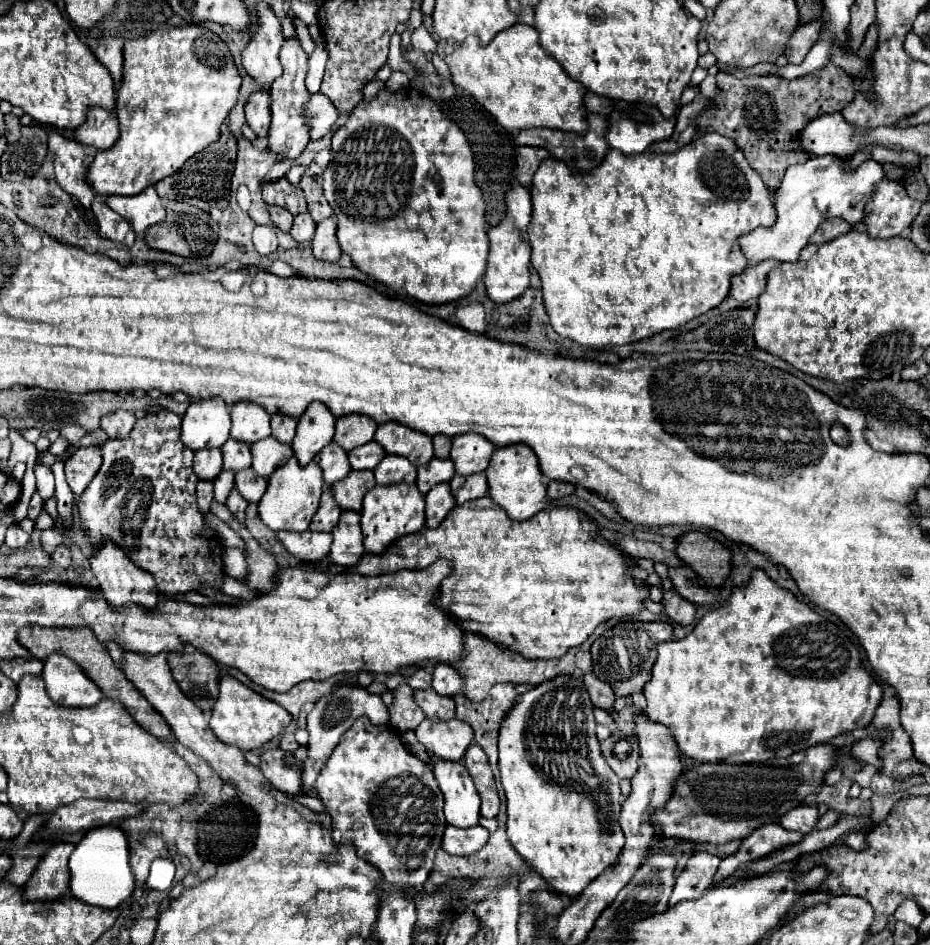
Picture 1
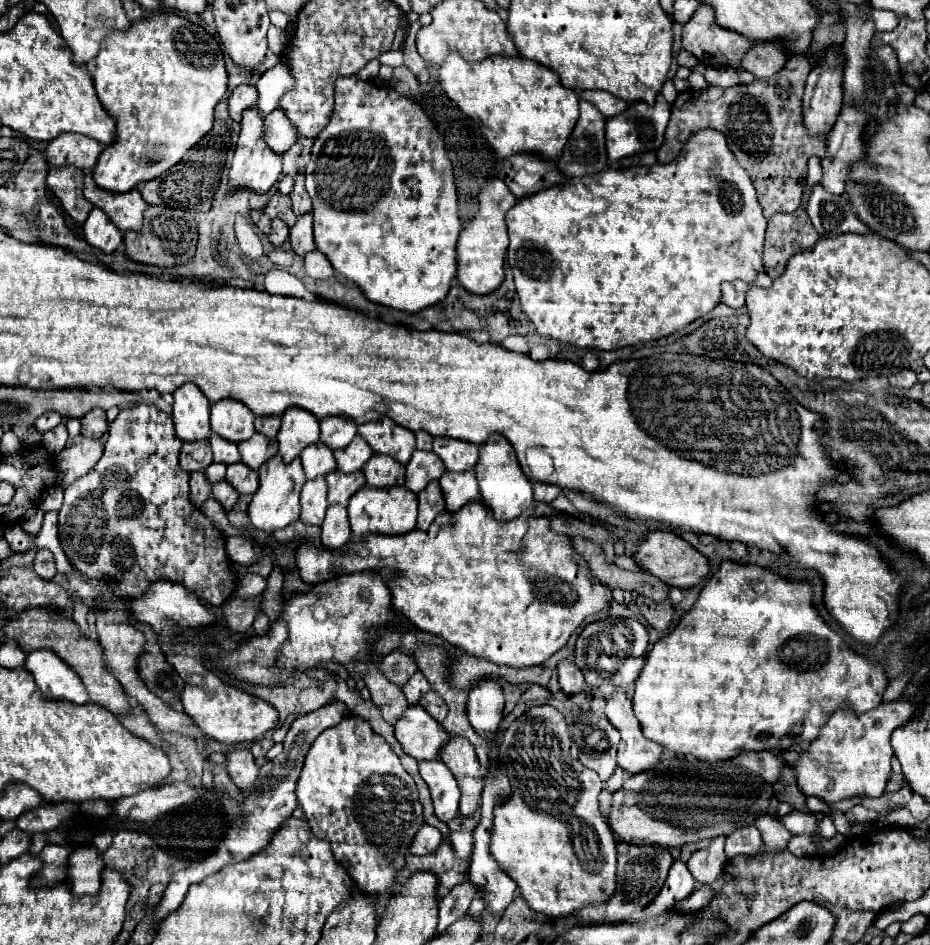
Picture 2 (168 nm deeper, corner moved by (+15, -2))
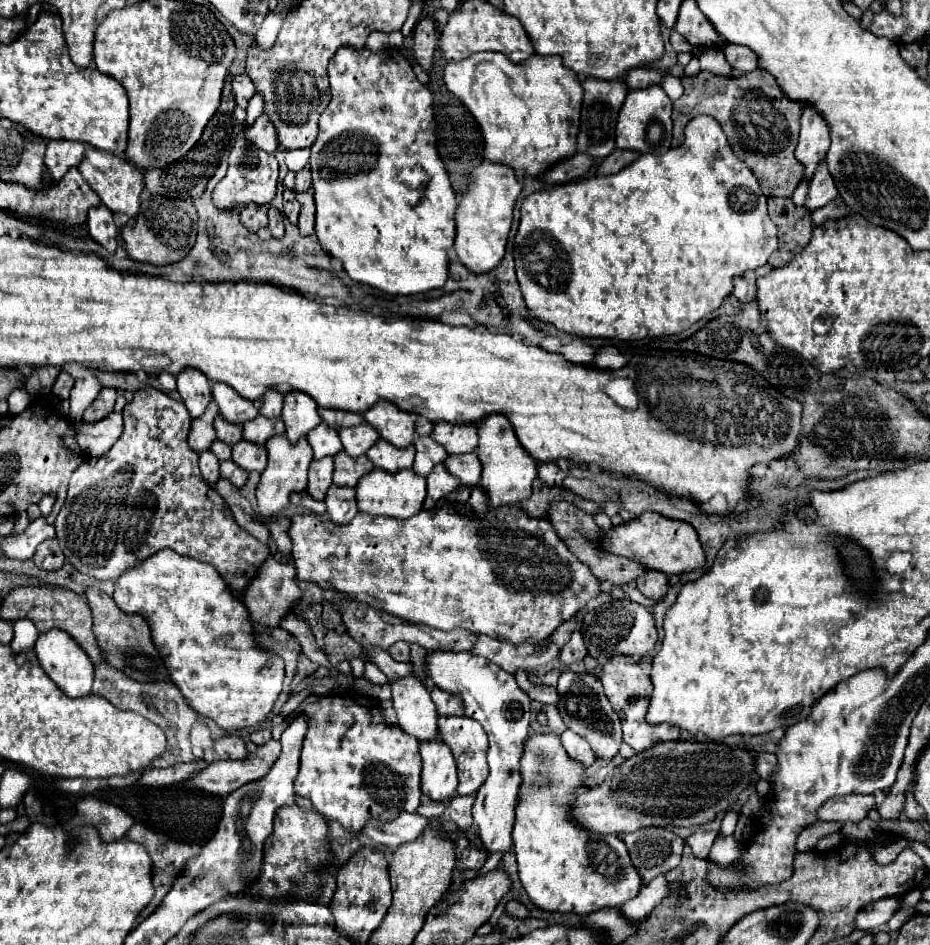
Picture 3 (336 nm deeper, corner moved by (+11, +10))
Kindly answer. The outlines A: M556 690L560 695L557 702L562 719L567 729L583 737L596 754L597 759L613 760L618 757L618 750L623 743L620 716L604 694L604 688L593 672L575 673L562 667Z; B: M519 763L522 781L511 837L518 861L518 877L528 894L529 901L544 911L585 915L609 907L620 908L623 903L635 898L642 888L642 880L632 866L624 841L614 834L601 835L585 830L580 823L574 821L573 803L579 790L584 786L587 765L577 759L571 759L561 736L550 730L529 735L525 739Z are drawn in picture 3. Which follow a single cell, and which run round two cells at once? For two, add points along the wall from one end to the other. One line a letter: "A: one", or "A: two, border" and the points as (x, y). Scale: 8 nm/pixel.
A: one
B: one

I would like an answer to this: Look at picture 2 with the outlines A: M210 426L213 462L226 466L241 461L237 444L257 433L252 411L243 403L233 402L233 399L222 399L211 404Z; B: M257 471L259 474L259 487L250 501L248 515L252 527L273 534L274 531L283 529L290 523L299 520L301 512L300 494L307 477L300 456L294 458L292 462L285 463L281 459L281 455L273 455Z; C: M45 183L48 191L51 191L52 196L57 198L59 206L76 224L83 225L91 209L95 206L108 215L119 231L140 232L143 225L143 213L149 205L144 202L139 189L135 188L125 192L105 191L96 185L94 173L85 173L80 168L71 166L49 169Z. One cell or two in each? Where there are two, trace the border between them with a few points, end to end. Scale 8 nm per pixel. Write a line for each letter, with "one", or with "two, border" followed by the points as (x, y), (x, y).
A: two, border (212, 432), (216, 432), (222, 437), (237, 443)
B: one
C: two, border (86, 173), (83, 176), (82, 195), (92, 206)

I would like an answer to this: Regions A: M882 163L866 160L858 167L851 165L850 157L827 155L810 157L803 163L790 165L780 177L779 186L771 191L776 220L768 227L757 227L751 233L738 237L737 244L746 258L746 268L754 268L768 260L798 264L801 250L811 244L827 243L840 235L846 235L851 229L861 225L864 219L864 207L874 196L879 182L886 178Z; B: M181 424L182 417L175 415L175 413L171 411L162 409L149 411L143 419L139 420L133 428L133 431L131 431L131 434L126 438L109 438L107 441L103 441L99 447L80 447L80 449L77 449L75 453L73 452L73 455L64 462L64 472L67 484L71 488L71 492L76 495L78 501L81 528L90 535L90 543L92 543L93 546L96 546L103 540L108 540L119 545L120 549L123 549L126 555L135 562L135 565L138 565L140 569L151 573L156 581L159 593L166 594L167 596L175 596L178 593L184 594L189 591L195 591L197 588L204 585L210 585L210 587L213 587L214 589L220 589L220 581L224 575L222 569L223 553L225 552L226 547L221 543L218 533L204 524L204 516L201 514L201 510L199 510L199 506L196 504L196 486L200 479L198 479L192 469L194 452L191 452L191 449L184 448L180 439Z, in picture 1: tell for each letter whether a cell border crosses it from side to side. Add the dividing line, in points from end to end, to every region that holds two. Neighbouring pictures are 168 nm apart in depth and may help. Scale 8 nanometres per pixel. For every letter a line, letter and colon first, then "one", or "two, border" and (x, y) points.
A: two, border (854, 227), (844, 218), (827, 218), (814, 231), (809, 239), (810, 241)
B: two, border (99, 447), (99, 455), (102, 458), (101, 464), (78, 498)

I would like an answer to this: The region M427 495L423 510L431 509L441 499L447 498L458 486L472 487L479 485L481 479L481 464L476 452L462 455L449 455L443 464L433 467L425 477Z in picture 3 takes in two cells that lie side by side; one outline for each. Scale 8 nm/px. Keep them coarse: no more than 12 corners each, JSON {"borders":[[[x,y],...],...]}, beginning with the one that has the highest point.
{"borders":[[[476,452],[449,455],[443,464],[459,486],[479,485]],[[433,467],[425,477],[423,510],[431,509],[459,486],[459,479],[444,467]]]}

